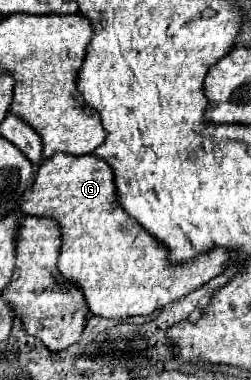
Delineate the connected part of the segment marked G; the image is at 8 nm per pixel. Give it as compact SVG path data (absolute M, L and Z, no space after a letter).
M55 153L47 161L43 159L35 177L35 183L31 191L23 195L21 209L25 215L41 215L55 219L61 227L63 245L61 245L61 257L59 257L59 271L65 279L79 283L79 287L85 293L87 307L93 315L109 317L109 319L121 319L131 315L151 315L157 309L163 309L171 301L179 301L191 291L199 289L207 281L221 275L227 267L227 263L233 259L231 251L223 249L211 249L203 255L197 255L195 259L187 263L171 263L167 255L167 247L163 247L153 235L143 231L139 221L131 219L123 207L117 205L117 187L115 187L115 175L107 161L95 157L95 155L69 155L69 153Z

